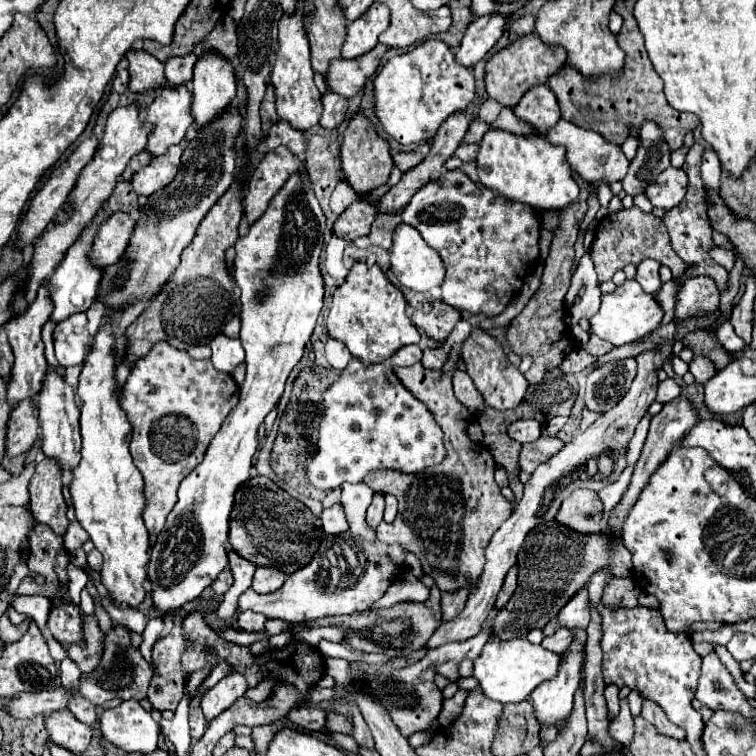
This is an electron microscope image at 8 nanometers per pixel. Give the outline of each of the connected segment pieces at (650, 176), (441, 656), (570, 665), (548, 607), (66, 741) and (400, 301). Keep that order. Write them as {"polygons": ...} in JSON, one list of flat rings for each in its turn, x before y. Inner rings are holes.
{"polygons":[[[645,122,641,128,641,140,635,160,629,166,627,176,621,180,623,190,631,196,643,194,645,188,669,166,669,146,663,140,663,132,653,122]],[[483,628,477,636,469,638,467,642,449,642,435,650,429,650,419,662,401,670,393,670,387,678,395,682,419,684,419,682,433,680,435,676,443,676,455,682,459,678,459,664,463,660,475,660,489,638,491,638,491,630]],[[573,630,573,642,563,654,561,668,557,676,549,682,543,682,531,692,533,712,541,726,559,726,567,720,573,710,573,694,579,688,581,670,585,662,583,644,587,640,585,630]],[[557,520,545,522,527,534,525,544,517,554,517,566,519,584,507,606,501,608,493,618,493,640,525,638,529,630,543,628,559,614,559,610,575,596,575,592,587,586,591,574,609,570,617,578,623,578,629,576,633,568,629,550,619,536,611,534,609,528,603,526,599,534,579,534]],[[57,710,45,718,45,728,49,738,75,754,83,754,91,742,91,726,79,722,71,710]],[[355,262,345,284,341,284,333,294,333,306,325,318,325,330,331,338,341,340,361,362,385,362,401,346,421,340,419,330,405,314,405,306,405,296,385,278,377,264,367,266,365,262]]]}

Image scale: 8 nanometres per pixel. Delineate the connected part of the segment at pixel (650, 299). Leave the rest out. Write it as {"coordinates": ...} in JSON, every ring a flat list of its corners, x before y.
{"coordinates":[[627,280,613,294,605,294,601,298,601,308,591,318,591,330,593,334,611,342,613,346,623,346,647,338,661,326,661,320,663,320,663,308,655,300,655,296,643,292,643,288,635,280]]}

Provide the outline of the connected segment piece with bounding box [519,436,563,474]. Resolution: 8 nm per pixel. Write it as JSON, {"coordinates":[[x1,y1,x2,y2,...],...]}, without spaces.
{"coordinates":[[541,436,535,442,523,444,521,454,519,454,519,468,523,472,531,474,539,464,547,462,561,448,563,448,563,442,559,438,549,438,549,436]]}

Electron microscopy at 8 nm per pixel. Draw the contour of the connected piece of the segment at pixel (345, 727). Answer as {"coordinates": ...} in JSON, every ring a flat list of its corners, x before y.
{"coordinates":[[327,712,327,722,325,722,325,730,331,730,331,732,343,732,343,734,349,734,351,730,351,722,343,716,343,714,337,714,337,712]]}

